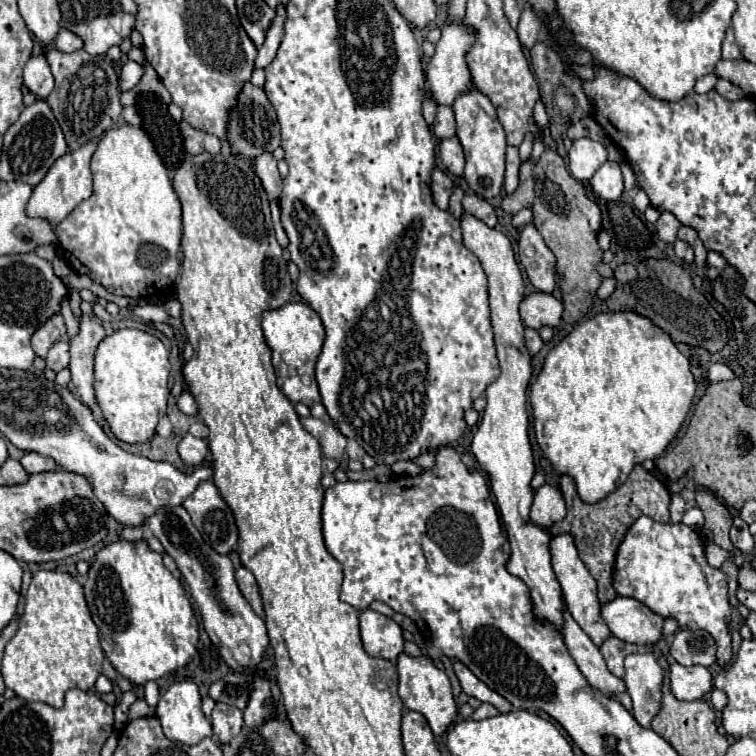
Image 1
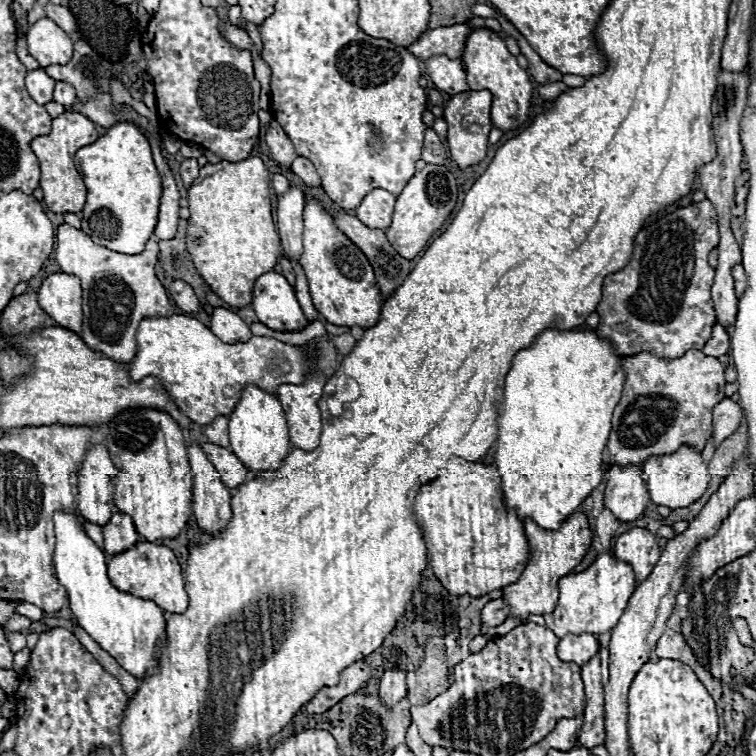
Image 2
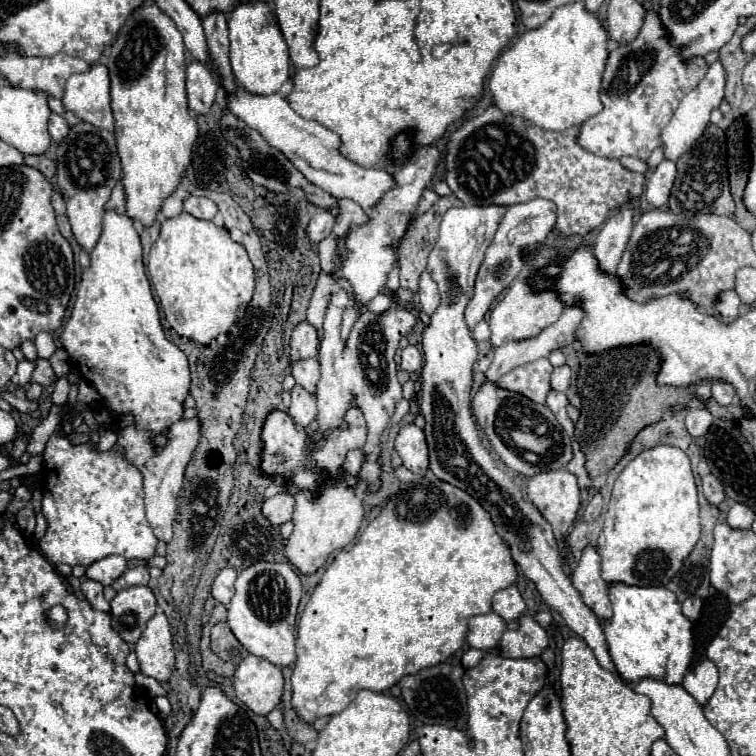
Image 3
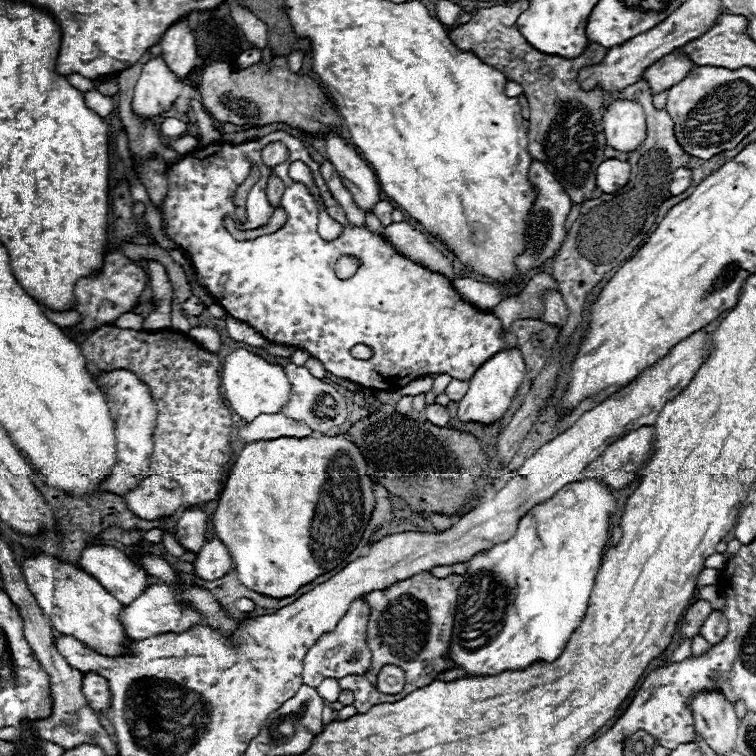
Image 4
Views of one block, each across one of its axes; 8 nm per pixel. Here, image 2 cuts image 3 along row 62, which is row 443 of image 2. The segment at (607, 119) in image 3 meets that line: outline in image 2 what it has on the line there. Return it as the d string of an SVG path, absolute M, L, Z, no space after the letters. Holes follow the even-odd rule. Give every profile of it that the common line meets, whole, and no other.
M688 350L676 360L660 360L650 352L640 352L622 358L620 368L626 374L626 384L606 444L610 466L642 468L650 456L676 452L682 444L702 452L712 436L712 408L726 398L724 366L718 358L704 356L702 350Z

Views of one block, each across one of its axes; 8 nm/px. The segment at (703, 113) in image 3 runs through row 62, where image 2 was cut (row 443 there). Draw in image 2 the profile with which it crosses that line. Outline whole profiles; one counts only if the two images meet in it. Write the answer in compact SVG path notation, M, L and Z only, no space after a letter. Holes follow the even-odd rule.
M724 398L722 402L718 402L714 406L714 410L712 410L714 448L718 448L728 436L732 436L736 432L742 416L744 416L742 408L736 402L732 402L730 398Z

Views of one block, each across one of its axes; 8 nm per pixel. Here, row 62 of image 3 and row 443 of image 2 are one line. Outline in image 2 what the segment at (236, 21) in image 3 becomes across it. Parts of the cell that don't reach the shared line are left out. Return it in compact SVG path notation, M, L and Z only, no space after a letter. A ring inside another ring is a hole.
M248 384L242 390L240 402L236 404L234 412L230 414L230 450L252 470L278 470L282 468L282 460L290 452L290 438L288 438L288 424L284 410L278 398L254 384Z

